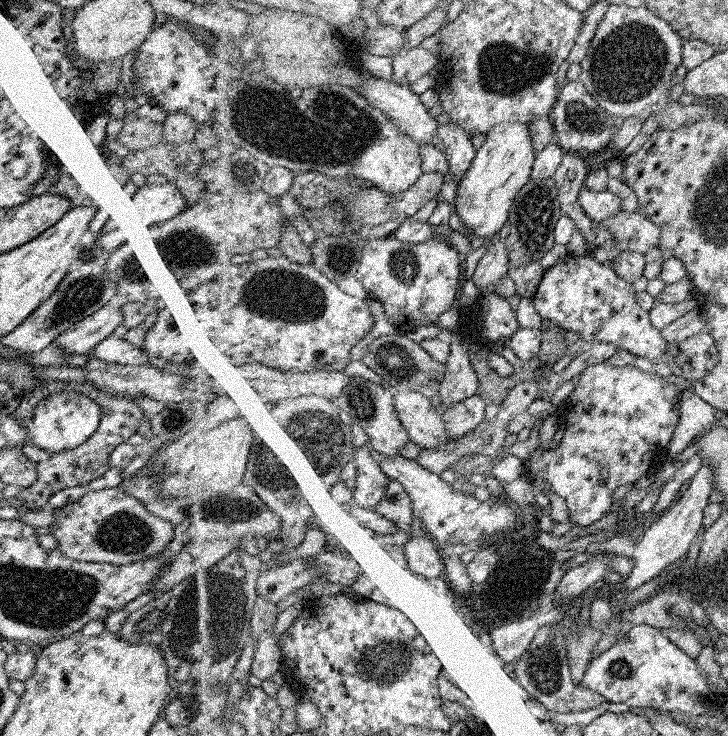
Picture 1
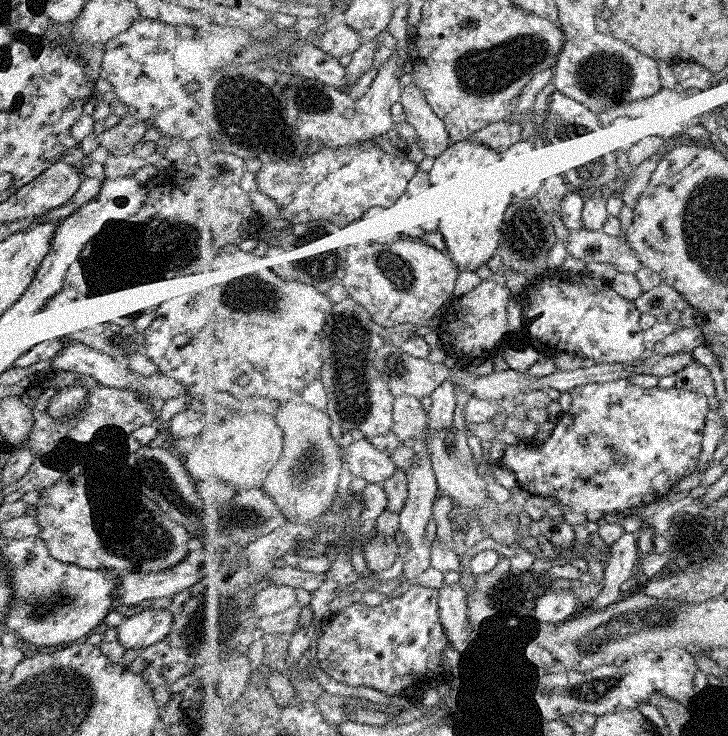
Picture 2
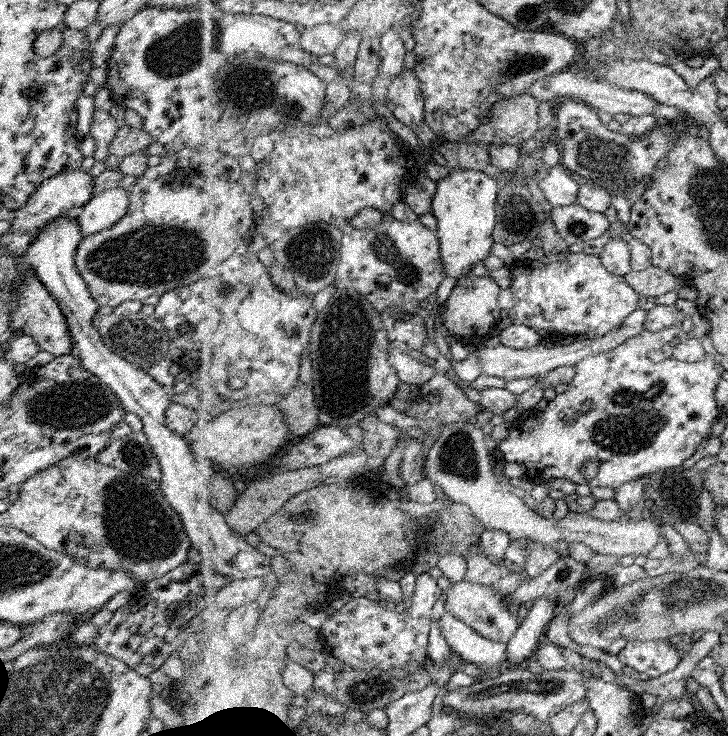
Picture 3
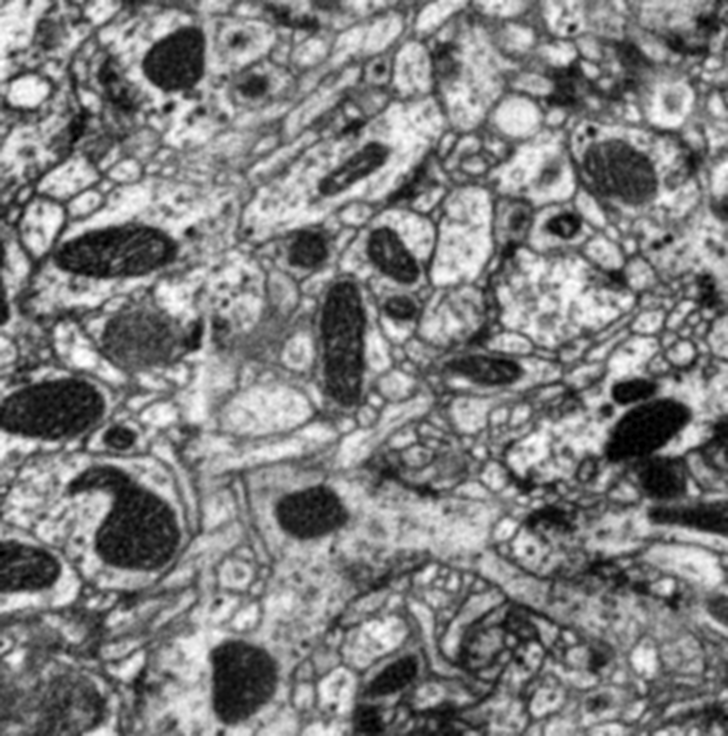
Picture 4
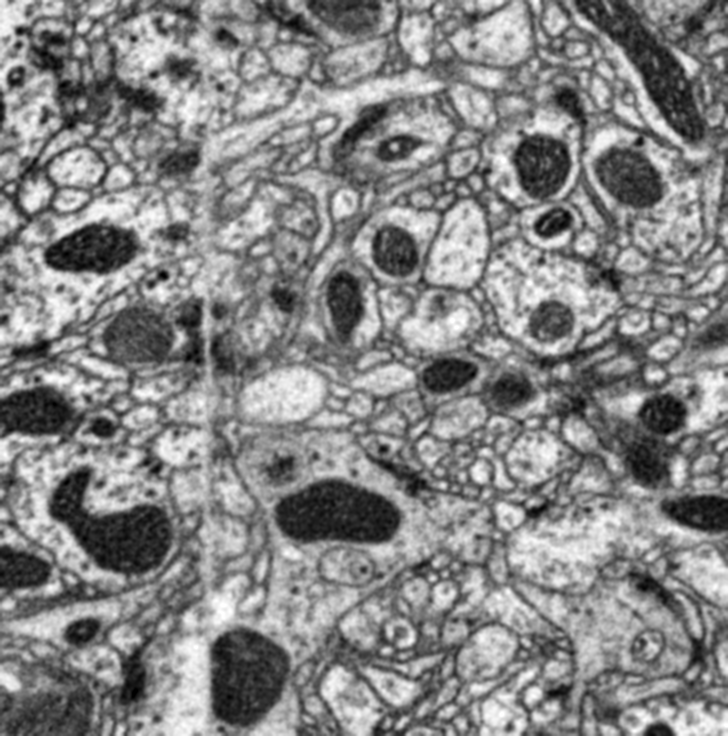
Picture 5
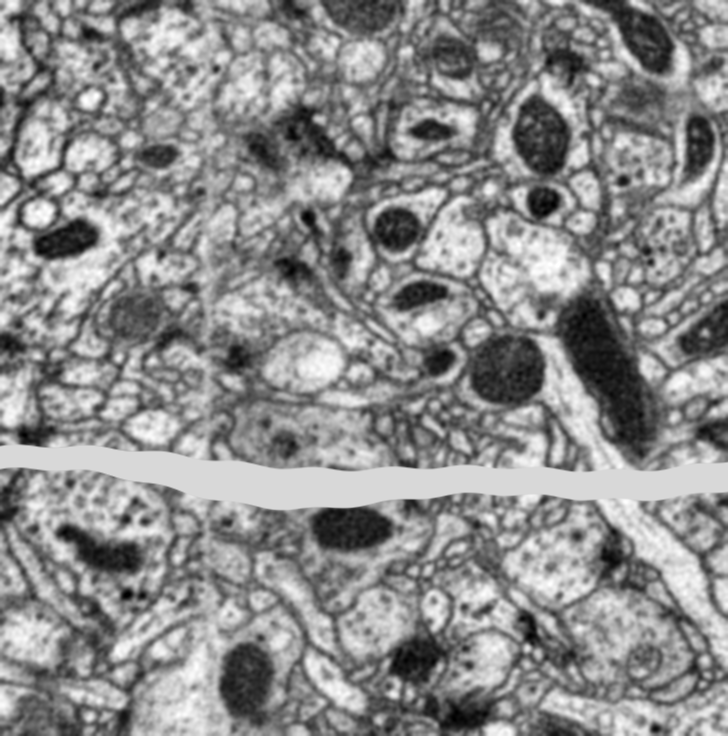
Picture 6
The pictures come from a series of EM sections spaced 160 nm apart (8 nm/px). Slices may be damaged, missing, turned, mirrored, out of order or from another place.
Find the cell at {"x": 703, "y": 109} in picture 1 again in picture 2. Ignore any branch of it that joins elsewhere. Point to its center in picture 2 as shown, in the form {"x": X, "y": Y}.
{"x": 598, "y": 70}

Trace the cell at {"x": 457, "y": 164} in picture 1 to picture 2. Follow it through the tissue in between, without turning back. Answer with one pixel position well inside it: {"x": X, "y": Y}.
{"x": 433, "y": 137}

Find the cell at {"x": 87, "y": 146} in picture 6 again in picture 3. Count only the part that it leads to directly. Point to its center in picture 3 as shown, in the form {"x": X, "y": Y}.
{"x": 53, "y": 199}

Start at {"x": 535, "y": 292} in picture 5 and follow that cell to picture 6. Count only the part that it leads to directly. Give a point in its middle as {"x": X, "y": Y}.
{"x": 534, "y": 270}

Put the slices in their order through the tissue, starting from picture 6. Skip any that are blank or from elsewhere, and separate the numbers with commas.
6, 5, 4, 3, 2, 1

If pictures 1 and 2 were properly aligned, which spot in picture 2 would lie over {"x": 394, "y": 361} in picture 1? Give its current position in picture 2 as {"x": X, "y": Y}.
{"x": 387, "y": 366}

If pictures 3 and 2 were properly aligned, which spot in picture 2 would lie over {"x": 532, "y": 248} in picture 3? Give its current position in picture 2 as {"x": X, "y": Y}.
{"x": 534, "y": 265}

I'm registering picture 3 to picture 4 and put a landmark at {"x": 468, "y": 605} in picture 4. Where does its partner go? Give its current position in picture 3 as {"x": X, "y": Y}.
{"x": 470, "y": 606}

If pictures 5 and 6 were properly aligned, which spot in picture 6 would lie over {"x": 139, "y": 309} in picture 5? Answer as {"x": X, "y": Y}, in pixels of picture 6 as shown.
{"x": 139, "y": 294}

